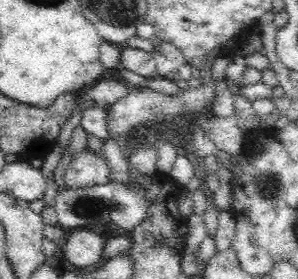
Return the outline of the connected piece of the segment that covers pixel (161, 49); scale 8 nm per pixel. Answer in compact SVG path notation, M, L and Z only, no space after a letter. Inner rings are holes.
M162 42L155 47L153 58L156 60L157 76L164 79L187 81L192 74L197 74L183 53L169 42Z

